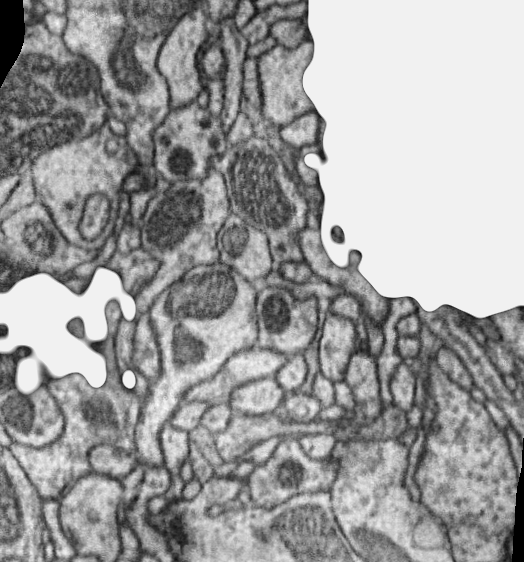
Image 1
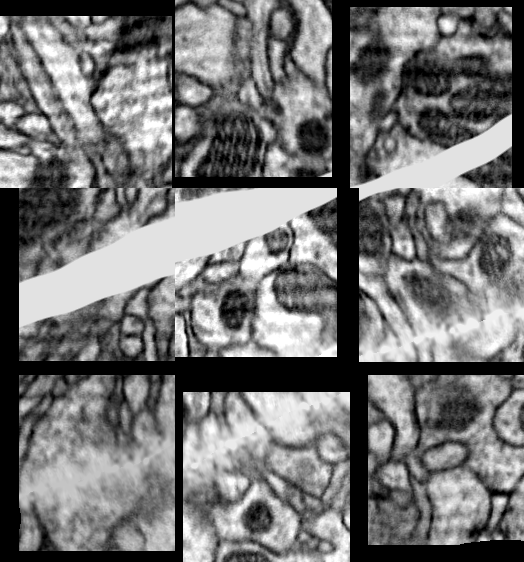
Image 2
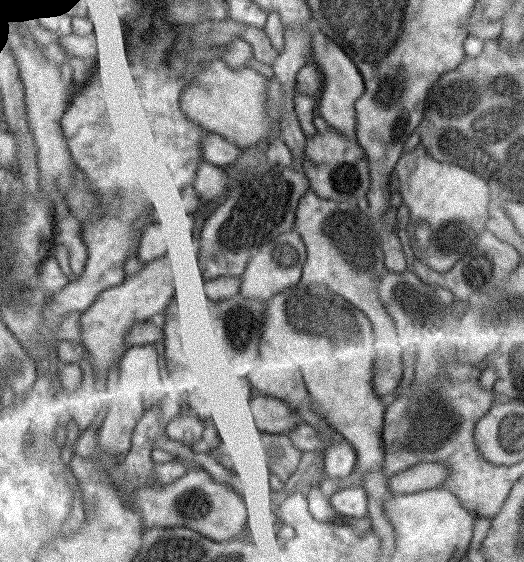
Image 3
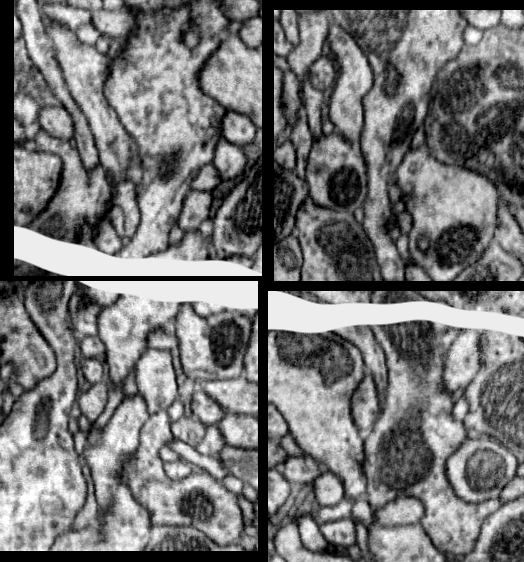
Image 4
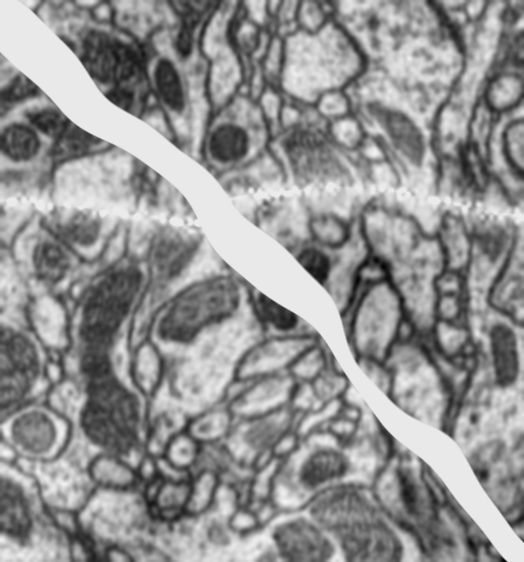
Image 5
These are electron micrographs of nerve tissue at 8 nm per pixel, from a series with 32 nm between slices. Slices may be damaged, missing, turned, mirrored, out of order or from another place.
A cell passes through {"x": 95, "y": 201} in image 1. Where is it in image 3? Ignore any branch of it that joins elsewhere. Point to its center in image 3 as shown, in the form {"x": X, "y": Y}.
{"x": 423, "y": 233}

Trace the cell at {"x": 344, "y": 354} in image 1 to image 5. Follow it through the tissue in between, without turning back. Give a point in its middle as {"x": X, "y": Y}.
{"x": 377, "y": 315}

